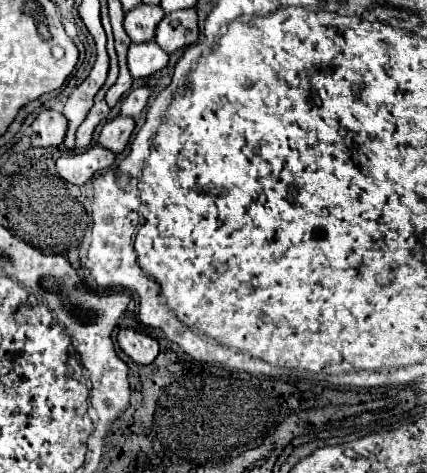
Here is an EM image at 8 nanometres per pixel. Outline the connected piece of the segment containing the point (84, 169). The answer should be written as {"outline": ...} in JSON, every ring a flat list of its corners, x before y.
{"outline":[[94,145,84,153,72,153,72,155,60,157,56,161,56,167,62,179,74,185,84,185,88,179,92,179,94,173,112,167,114,159,116,159,116,153,112,153,106,147]]}

